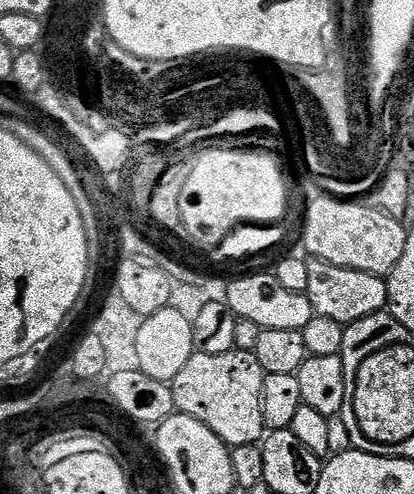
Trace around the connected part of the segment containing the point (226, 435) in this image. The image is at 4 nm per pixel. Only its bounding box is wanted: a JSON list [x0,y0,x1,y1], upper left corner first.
[173,347,266,445]

